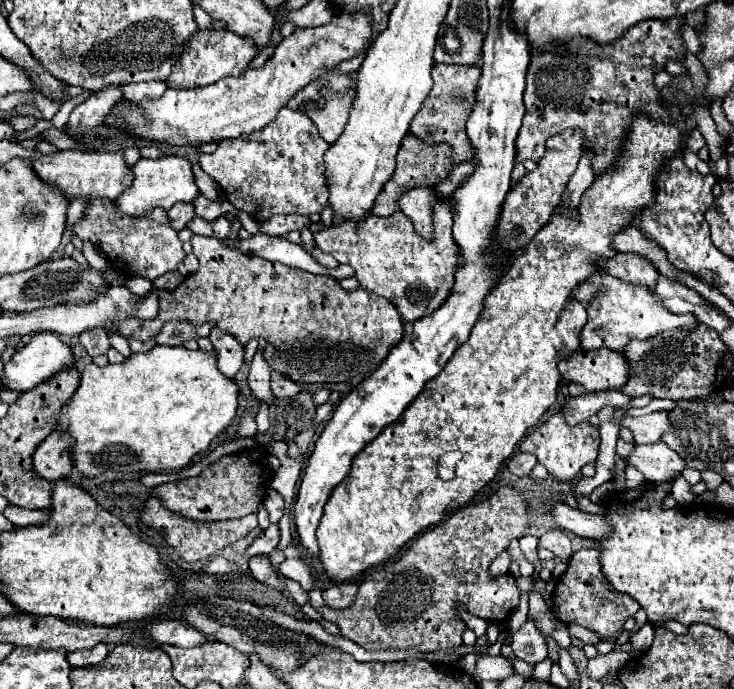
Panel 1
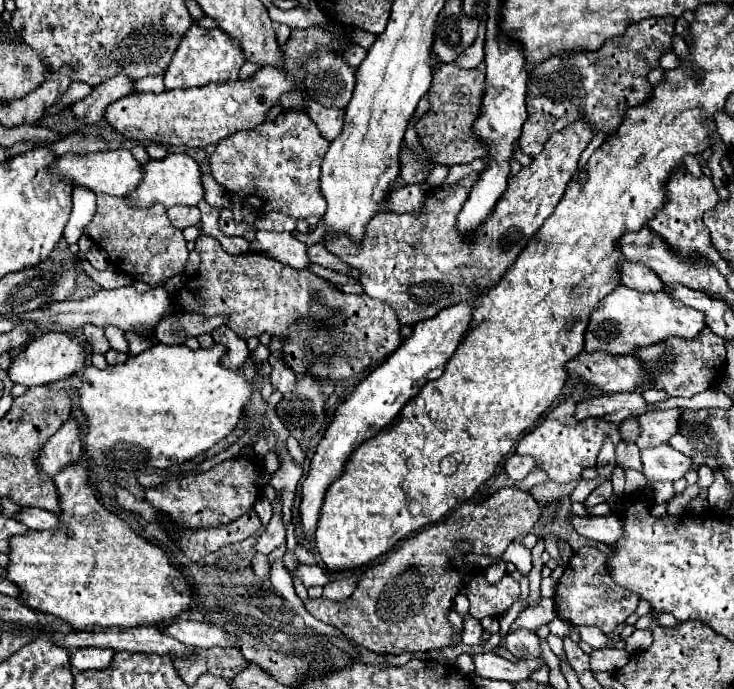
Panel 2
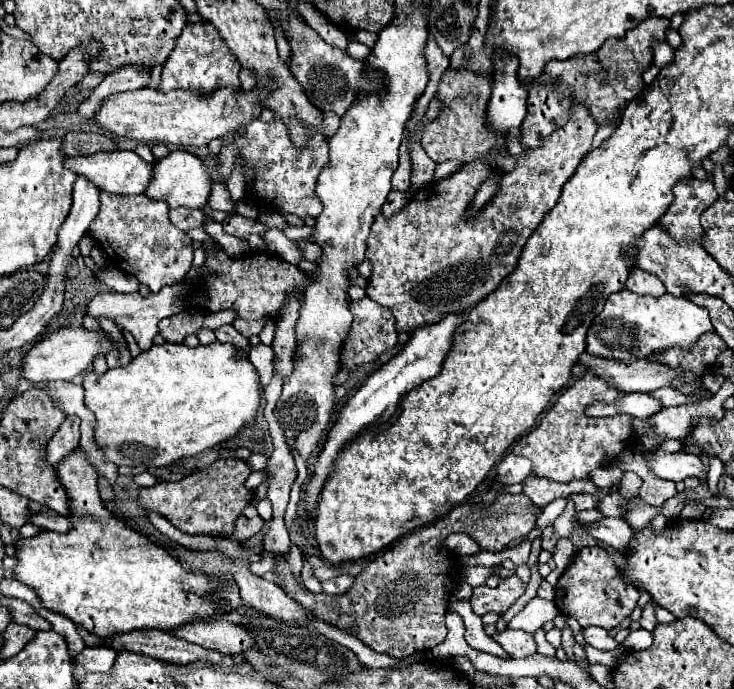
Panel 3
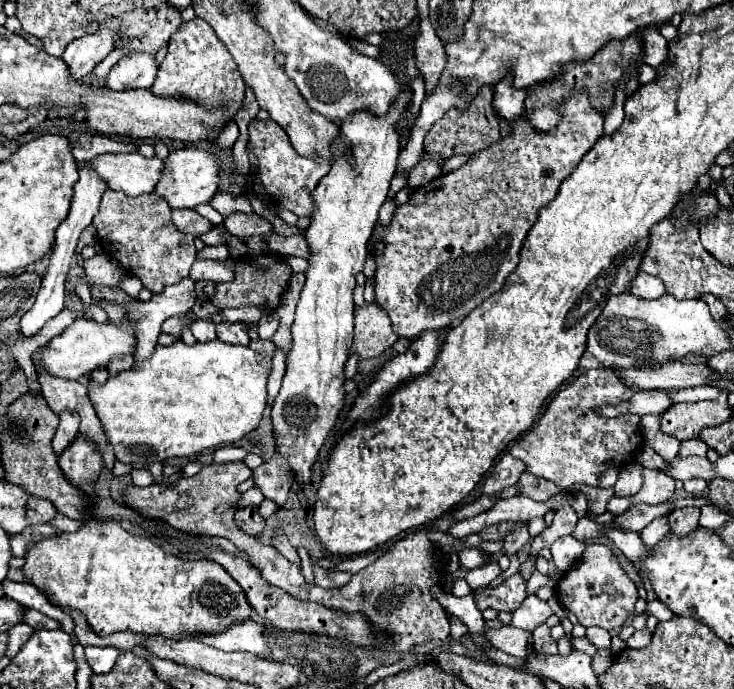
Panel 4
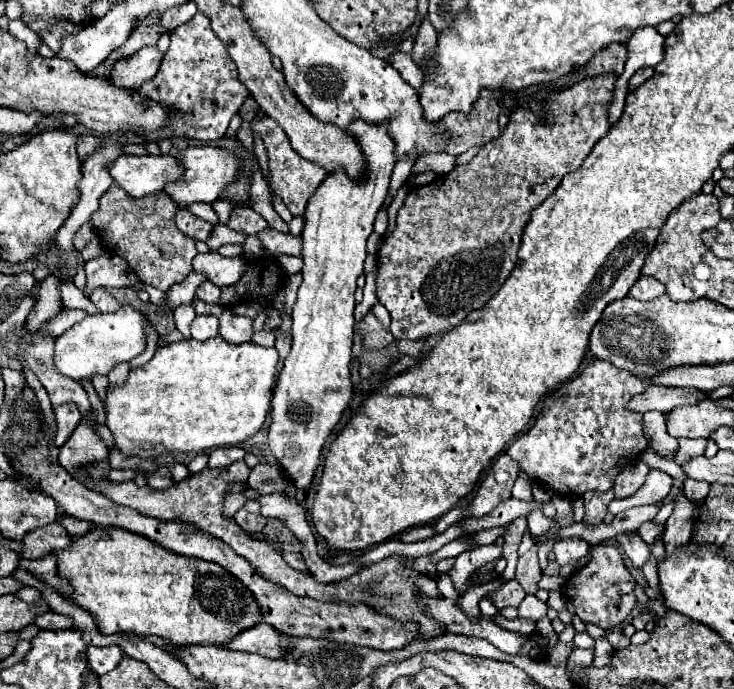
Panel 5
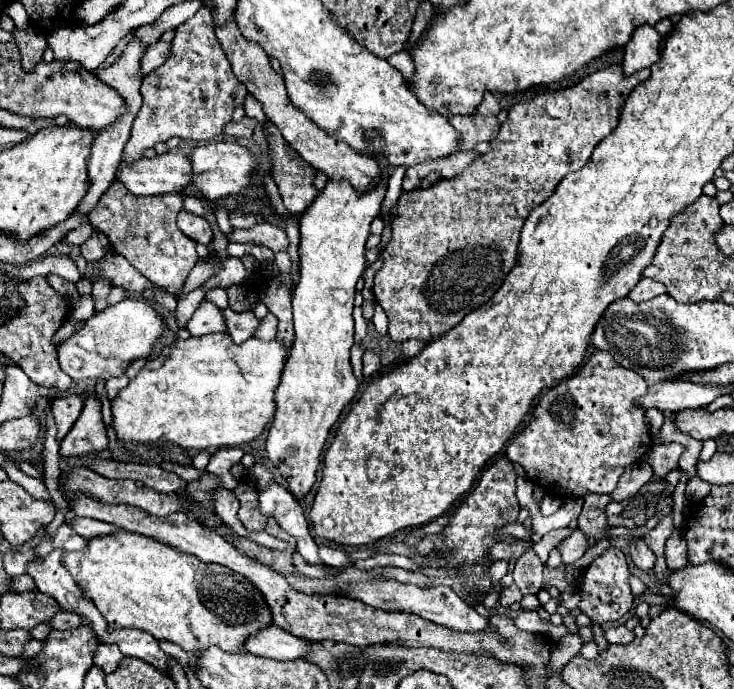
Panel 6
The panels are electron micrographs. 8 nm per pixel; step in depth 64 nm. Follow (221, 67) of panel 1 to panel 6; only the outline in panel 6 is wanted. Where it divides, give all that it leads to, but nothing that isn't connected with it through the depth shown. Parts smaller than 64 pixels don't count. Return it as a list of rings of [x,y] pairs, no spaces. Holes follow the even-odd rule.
[[[202,6],[192,18],[176,28],[170,58],[142,80],[144,104],[134,120],[132,134],[122,152],[122,162],[132,164],[144,156],[144,150],[166,142],[172,136],[190,140],[212,140],[222,134],[226,122],[232,120],[232,110],[244,102],[246,88],[232,74],[228,58],[214,34],[212,10]]]

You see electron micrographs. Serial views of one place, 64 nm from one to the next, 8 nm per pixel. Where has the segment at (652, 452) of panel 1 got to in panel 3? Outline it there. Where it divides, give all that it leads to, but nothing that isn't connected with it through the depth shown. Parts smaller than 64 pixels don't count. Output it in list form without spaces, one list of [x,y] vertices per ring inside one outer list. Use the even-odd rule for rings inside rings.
[[[654,450],[652,458],[648,460],[648,468],[656,476],[660,476],[664,480],[672,480],[672,482],[680,482],[680,480],[692,478],[692,476],[700,478],[708,472],[696,454],[686,454],[686,452],[666,454],[662,450]]]

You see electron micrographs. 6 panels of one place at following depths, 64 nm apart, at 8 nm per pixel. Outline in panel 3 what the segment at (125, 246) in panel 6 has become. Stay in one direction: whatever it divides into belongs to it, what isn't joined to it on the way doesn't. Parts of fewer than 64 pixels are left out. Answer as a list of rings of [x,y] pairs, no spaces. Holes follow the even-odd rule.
[[[100,194],[100,212],[90,226],[92,236],[102,246],[108,262],[140,280],[152,292],[158,292],[164,284],[176,284],[184,280],[192,266],[192,238],[178,230],[168,218],[168,204],[162,200],[150,200],[148,196],[120,196]]]

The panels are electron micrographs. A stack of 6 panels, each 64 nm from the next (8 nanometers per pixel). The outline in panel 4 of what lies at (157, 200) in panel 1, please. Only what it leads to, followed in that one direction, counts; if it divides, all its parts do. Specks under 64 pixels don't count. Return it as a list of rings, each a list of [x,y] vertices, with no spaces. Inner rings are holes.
[[[194,146],[176,150],[166,158],[166,172],[156,186],[156,192],[164,196],[172,208],[194,208],[198,204],[210,202],[218,192],[222,170],[220,166],[222,162],[208,150],[200,150]]]

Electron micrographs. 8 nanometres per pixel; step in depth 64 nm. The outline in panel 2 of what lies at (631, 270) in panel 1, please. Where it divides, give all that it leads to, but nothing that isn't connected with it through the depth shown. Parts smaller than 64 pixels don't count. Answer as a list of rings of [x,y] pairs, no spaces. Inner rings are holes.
[[[622,262],[620,274],[622,274],[622,284],[638,292],[662,292],[664,288],[662,280],[654,272],[634,262]]]

